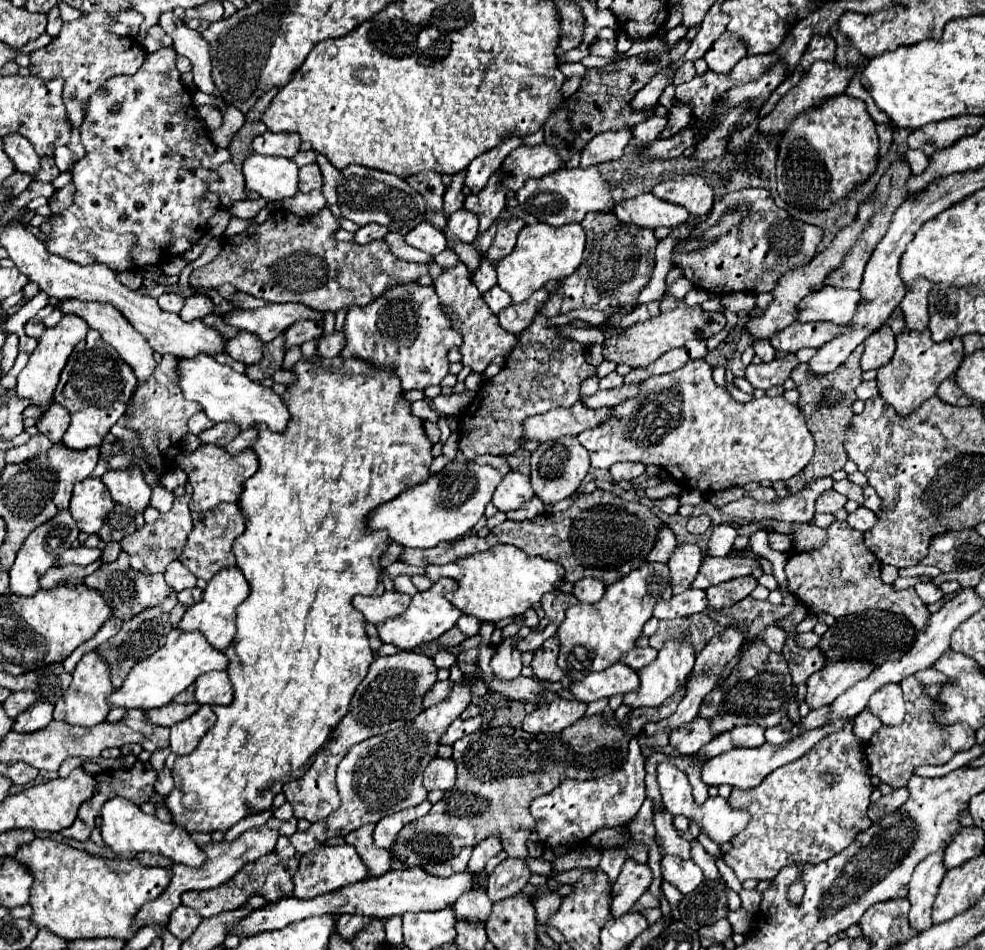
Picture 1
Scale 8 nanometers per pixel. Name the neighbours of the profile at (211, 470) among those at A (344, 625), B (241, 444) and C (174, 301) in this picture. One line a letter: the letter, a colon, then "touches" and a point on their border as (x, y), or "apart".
A: touches (251, 475)
B: touches (237, 453)
C: apart

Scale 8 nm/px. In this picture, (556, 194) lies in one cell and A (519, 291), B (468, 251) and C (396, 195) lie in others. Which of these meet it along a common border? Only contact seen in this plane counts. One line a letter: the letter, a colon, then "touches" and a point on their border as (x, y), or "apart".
A: touches (559, 225)
B: apart
C: apart

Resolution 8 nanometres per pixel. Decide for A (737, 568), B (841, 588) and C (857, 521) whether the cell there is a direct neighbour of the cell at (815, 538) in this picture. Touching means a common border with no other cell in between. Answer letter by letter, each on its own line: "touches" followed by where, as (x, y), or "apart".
A: apart
B: touches (816, 548)
C: apart

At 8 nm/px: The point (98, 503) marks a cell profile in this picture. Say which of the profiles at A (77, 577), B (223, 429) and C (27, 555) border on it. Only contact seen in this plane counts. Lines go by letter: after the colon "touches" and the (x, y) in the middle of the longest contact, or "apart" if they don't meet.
A: apart
B: apart
C: touches (73, 519)

